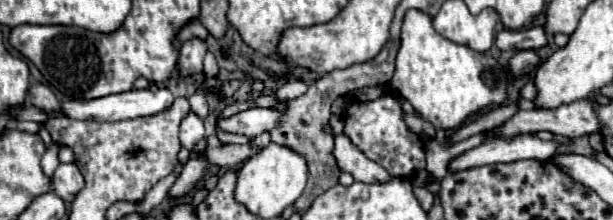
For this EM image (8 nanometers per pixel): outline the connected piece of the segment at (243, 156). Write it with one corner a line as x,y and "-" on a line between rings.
216,136
208,138
208,162
210,164
218,164
218,166
238,166
242,162
246,162
248,158
252,158
254,154
258,154
262,148
258,148
256,144
228,144
222,146
220,140

